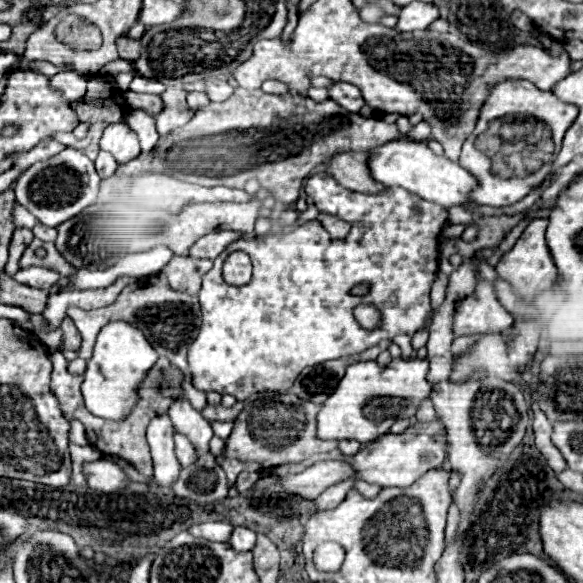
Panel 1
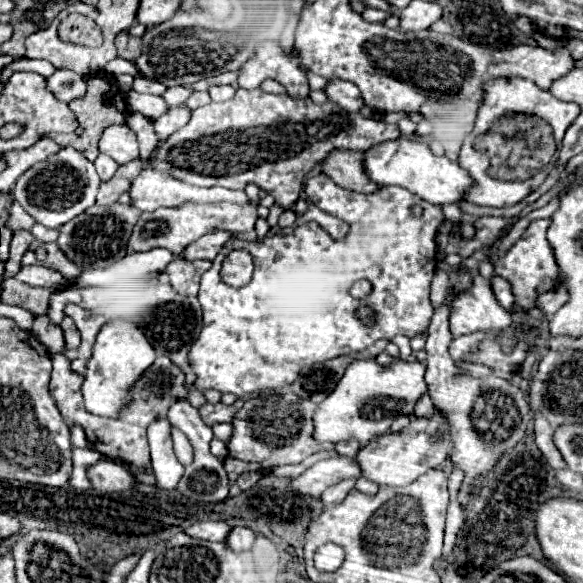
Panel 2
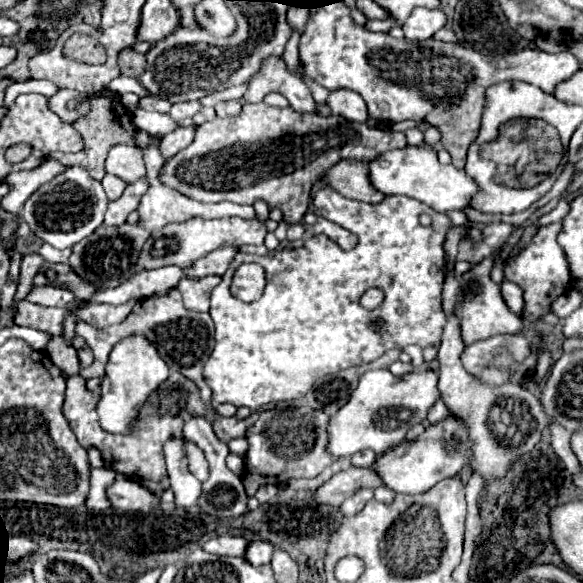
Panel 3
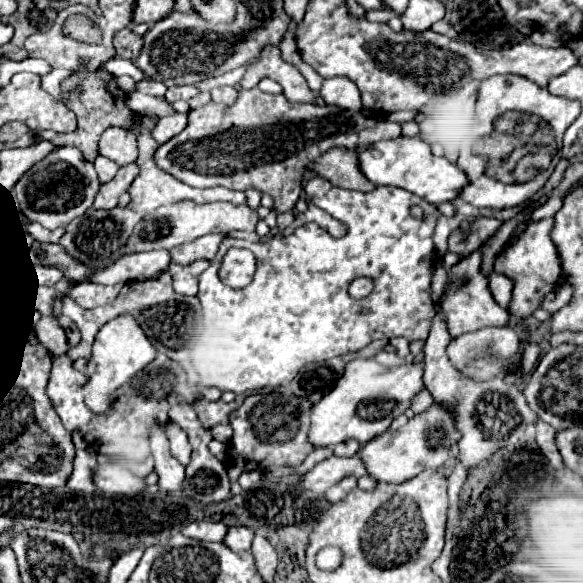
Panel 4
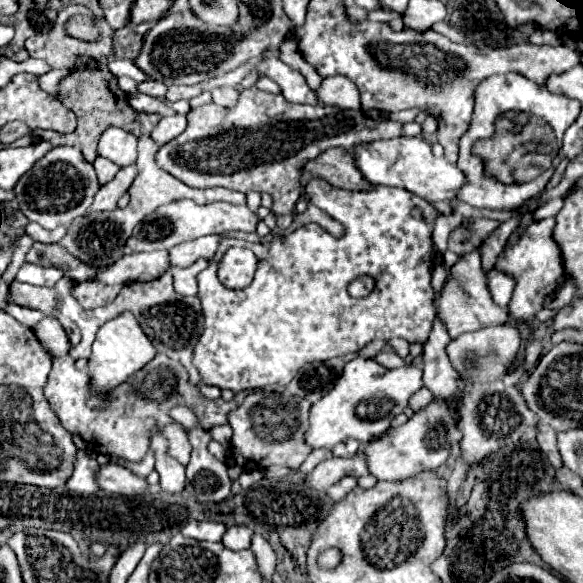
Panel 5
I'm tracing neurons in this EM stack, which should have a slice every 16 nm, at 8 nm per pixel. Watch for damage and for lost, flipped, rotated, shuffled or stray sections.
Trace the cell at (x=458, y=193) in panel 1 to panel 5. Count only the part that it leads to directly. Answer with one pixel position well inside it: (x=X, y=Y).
(x=407, y=163)

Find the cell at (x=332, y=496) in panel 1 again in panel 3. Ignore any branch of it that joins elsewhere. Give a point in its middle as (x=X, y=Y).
(x=356, y=503)

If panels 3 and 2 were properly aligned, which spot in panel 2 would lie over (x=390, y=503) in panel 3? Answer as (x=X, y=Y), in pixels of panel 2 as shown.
(x=372, y=493)

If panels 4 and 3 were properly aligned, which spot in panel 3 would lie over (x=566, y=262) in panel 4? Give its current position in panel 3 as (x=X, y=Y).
(x=576, y=266)

